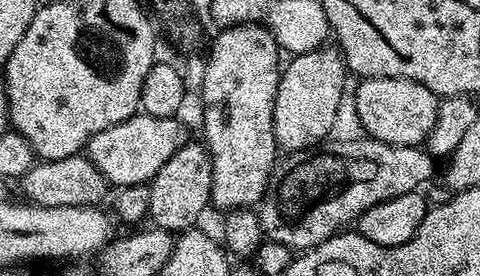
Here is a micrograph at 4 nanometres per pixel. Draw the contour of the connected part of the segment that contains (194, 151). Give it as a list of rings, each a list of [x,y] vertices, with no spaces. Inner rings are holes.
[[[185,145],[162,165],[162,169],[150,181],[151,222],[163,231],[183,233],[195,228],[200,214],[212,203],[212,156],[203,146]]]

